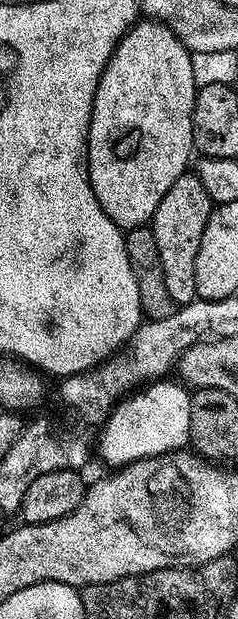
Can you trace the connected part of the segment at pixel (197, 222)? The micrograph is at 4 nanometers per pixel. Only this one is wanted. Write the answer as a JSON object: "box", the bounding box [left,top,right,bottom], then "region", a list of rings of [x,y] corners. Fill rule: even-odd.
{"box":[152,175,212,305],"region":[[[182,175],[164,193],[164,201],[156,205],[152,220],[156,249],[160,249],[160,269],[164,269],[164,285],[175,305],[193,303],[198,298],[196,289],[196,253],[200,253],[200,237],[208,225],[212,204],[204,185],[200,185],[197,175]]]}

